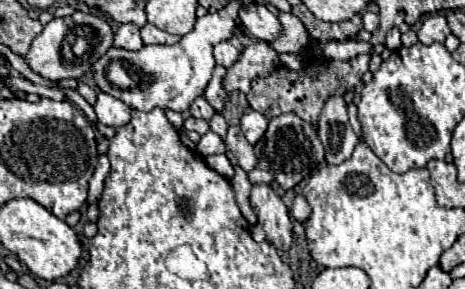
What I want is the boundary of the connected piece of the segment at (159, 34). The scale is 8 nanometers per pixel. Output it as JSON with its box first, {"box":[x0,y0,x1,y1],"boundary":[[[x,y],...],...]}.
{"box":[140,24,178,44],"boundary":[[[154,24],[142,26],[140,28],[140,36],[142,36],[144,44],[174,44],[174,42],[178,42],[178,36],[168,34],[168,32],[156,28]]]}

